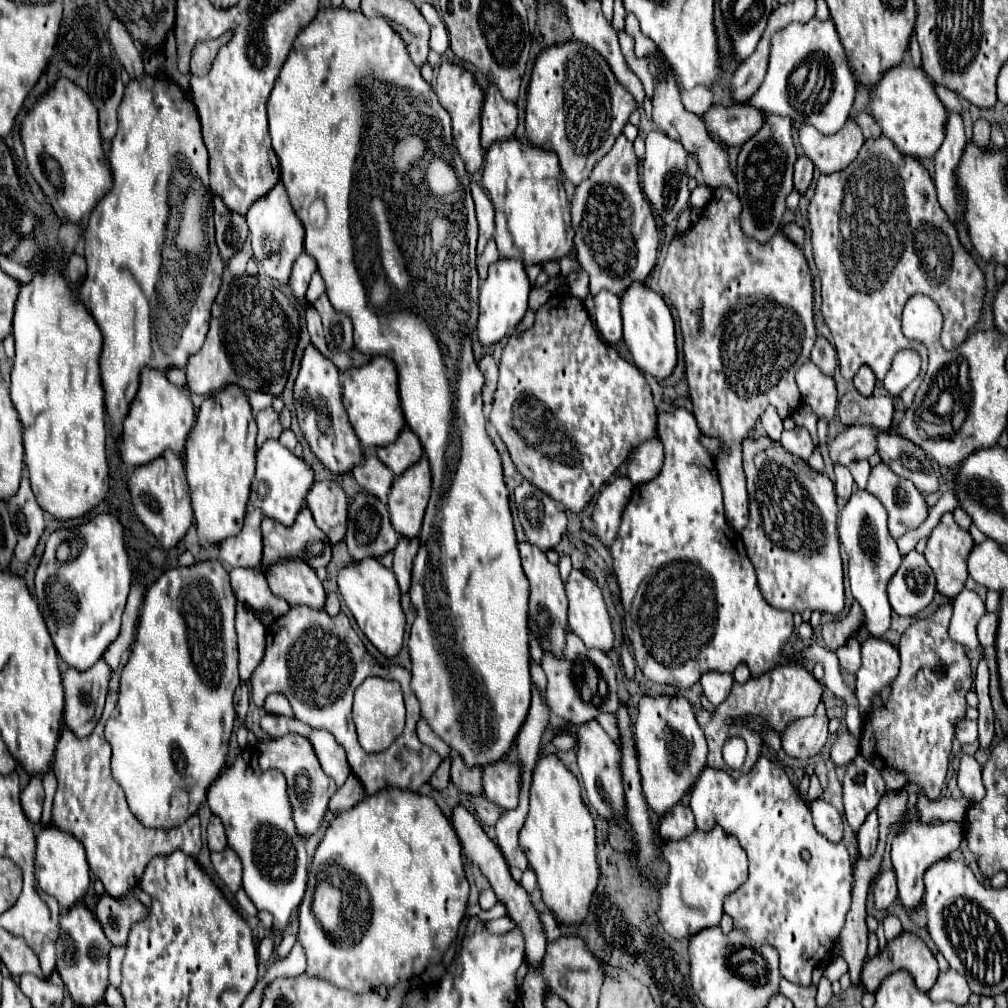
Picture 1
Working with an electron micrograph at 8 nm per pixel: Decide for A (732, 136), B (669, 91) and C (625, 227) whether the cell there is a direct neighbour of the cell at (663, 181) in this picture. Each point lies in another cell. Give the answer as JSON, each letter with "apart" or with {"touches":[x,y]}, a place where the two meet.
{"A":"apart","B":{"touches":[675,137]},"C":{"touches":[645,197]}}

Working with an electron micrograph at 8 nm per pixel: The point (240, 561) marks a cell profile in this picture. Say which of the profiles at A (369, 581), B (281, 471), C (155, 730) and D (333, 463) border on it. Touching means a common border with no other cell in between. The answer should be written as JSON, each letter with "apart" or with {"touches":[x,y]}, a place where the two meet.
{"A":"apart","B":{"touches":[257,509]},"C":{"touches":[222,563]},"D":"apart"}

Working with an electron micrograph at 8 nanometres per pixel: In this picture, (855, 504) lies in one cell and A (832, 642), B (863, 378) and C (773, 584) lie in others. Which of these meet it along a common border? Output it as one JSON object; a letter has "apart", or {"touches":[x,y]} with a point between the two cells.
{"A":{"touches":[862,610]},"B":"apart","C":{"touches":[837,530]}}

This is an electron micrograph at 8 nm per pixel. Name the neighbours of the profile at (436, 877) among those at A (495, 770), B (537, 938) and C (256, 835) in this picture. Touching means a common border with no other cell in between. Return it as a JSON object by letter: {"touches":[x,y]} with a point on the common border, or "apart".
{"A":"apart","B":{"touches":[458,838]},"C":{"touches":[306,884]}}

